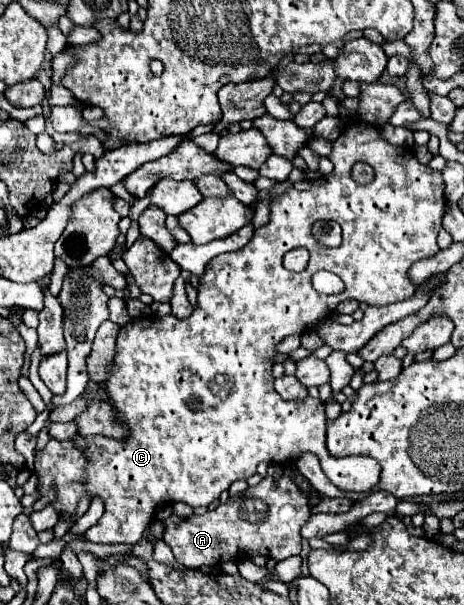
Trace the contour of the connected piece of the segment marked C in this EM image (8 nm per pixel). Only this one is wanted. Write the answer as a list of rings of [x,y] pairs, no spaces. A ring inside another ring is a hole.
[[[359,120],[359,122],[347,122],[341,136],[337,140],[333,140],[333,150],[331,154],[327,156],[331,162],[333,162],[333,172],[327,174],[323,178],[323,182],[317,186],[317,188],[311,188],[311,190],[287,190],[285,194],[281,196],[275,196],[269,204],[269,222],[261,228],[255,230],[251,242],[247,246],[243,246],[241,250],[235,250],[235,252],[223,252],[219,254],[217,258],[213,258],[203,276],[199,278],[199,296],[197,296],[197,308],[193,308],[193,314],[187,318],[187,320],[179,320],[175,316],[163,316],[161,320],[159,318],[137,318],[135,322],[123,326],[119,330],[119,336],[117,336],[117,342],[115,342],[115,356],[113,356],[113,362],[109,364],[109,372],[107,372],[107,380],[103,384],[103,390],[107,392],[109,396],[109,402],[111,406],[115,408],[115,422],[125,426],[127,428],[127,438],[123,440],[115,440],[115,438],[107,438],[103,434],[97,434],[97,436],[73,436],[71,440],[57,440],[57,438],[51,438],[47,442],[47,446],[43,450],[35,450],[35,474],[37,474],[37,492],[39,492],[39,498],[45,498],[51,490],[55,490],[55,500],[49,502],[57,514],[59,514],[59,520],[73,520],[75,518],[75,512],[77,512],[77,506],[81,502],[81,498],[85,494],[89,494],[91,498],[101,498],[103,504],[105,504],[105,514],[101,516],[101,520],[87,528],[83,532],[83,536],[95,544],[119,544],[119,542],[127,542],[127,544],[137,544],[141,540],[141,534],[145,532],[145,528],[151,524],[153,516],[155,516],[155,510],[159,506],[165,506],[165,504],[175,504],[175,502],[185,502],[187,506],[209,506],[213,500],[219,498],[219,494],[223,490],[227,490],[231,486],[231,482],[235,480],[247,480],[249,476],[255,474],[257,466],[261,462],[267,462],[267,464],[293,464],[295,460],[299,460],[303,454],[311,452],[315,454],[319,460],[321,460],[321,468],[323,472],[329,476],[329,480],[341,488],[341,490],[349,490],[349,492],[367,492],[371,490],[377,480],[379,480],[379,474],[381,474],[381,466],[377,460],[369,458],[369,456],[347,456],[347,458],[333,458],[327,448],[325,448],[325,424],[327,424],[327,418],[325,418],[325,406],[321,400],[317,398],[311,398],[307,396],[305,400],[293,400],[293,402],[285,402],[273,388],[273,364],[275,364],[275,356],[279,354],[277,352],[277,344],[283,342],[283,338],[291,336],[291,334],[303,334],[307,330],[311,330],[317,322],[323,322],[325,316],[331,316],[331,312],[337,308],[339,302],[345,300],[345,294],[335,294],[335,296],[327,296],[327,294],[319,294],[311,288],[311,276],[317,272],[317,270],[331,270],[335,272],[343,282],[345,282],[345,290],[351,290],[351,298],[359,300],[359,302],[367,302],[369,306],[387,306],[387,304],[395,304],[395,302],[403,302],[407,298],[411,298],[415,294],[415,284],[411,284],[411,280],[407,280],[407,268],[411,268],[411,264],[415,264],[415,260],[423,260],[425,256],[435,256],[435,252],[439,252],[439,244],[437,244],[437,234],[441,230],[441,220],[443,220],[443,212],[445,212],[445,206],[447,206],[447,200],[445,200],[445,182],[443,182],[443,176],[441,172],[435,172],[431,170],[429,166],[423,166],[417,162],[417,158],[413,156],[413,152],[409,148],[403,148],[403,146],[393,146],[389,144],[387,140],[381,138],[377,126],[371,126],[367,124],[365,120]],[[355,162],[367,162],[373,170],[375,170],[375,180],[367,186],[361,186],[357,184],[353,178],[351,178],[351,168]],[[315,220],[337,220],[339,226],[343,228],[343,242],[341,246],[337,248],[325,248],[321,244],[315,242],[315,238],[311,236],[311,224]],[[293,248],[307,248],[309,254],[311,254],[311,260],[307,264],[307,268],[303,272],[289,272],[285,266],[283,266],[283,256],[285,252],[293,250]]]

